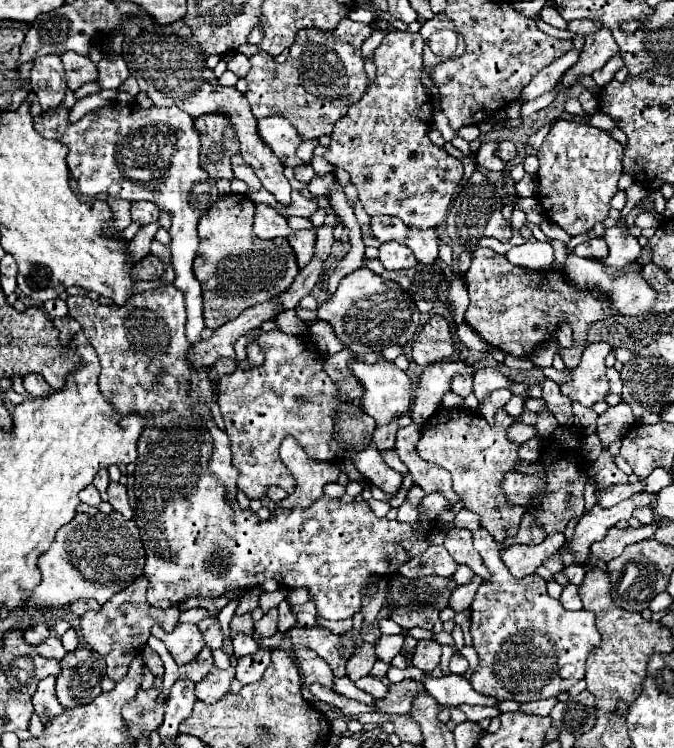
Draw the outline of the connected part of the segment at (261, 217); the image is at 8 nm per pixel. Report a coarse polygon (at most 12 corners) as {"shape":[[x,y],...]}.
{"shape":[[259,203],[253,231],[259,239],[291,235],[287,219]]}

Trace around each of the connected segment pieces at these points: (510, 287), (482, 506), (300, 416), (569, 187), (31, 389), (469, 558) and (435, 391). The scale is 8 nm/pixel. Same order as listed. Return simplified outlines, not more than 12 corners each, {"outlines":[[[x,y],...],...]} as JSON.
{"outlines":[[[473,253],[467,325],[489,345],[529,357],[569,323],[579,365],[589,327],[617,315],[563,271]],[[499,409],[435,413],[415,451],[451,473],[465,509],[501,545],[523,507],[501,491],[507,471],[545,475],[517,459]],[[261,333],[265,363],[221,377],[237,487],[295,491],[279,457],[293,435],[313,459],[343,403],[315,345]],[[557,121],[537,151],[537,199],[571,237],[605,221],[621,143]],[[39,373],[23,377],[27,393],[49,395],[51,387]],[[449,529],[443,547],[455,563],[487,579],[469,529]],[[433,363],[417,383],[409,417],[423,425],[465,363]]]}

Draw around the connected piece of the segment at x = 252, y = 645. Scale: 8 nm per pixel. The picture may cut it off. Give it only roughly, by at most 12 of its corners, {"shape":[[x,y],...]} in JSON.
{"shape":[[235,635],[235,657],[251,655],[259,649],[253,637]]}

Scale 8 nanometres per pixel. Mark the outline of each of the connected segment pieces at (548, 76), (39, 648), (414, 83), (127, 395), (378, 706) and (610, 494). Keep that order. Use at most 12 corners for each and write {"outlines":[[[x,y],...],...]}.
{"outlines":[[[575,35],[575,49],[553,61],[523,89],[519,103],[551,91],[577,63],[585,39]],[[57,637],[33,645],[35,653],[61,661],[65,649]],[[391,31],[325,159],[369,215],[439,227],[463,163],[427,137],[419,33]],[[67,297],[137,443],[147,601],[275,579],[325,619],[431,543],[321,495],[267,521],[229,503],[181,395],[185,299]],[[415,679],[389,685],[373,709],[389,715],[409,713],[413,697],[425,687]],[[643,481],[611,485],[601,497],[601,507],[611,507],[643,489]]]}

